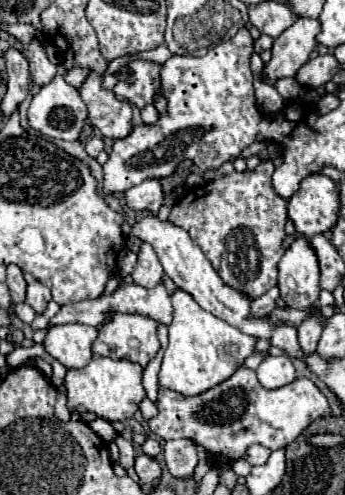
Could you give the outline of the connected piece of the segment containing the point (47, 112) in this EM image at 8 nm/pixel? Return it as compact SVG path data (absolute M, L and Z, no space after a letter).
M61 63L58 64L58 72L54 76L54 80L44 86L34 98L32 98L32 104L28 108L28 122L34 130L42 132L46 138L60 138L60 140L78 140L80 132L84 130L86 126L86 120L88 120L88 110L86 110L86 104L82 102L78 90L74 86L70 86L66 80L64 80L64 66Z

